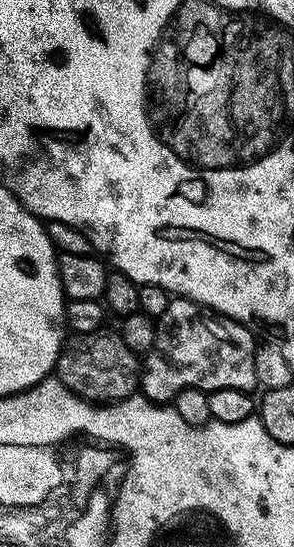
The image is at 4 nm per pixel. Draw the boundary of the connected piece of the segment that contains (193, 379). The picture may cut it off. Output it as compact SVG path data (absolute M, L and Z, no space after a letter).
M172 297L165 316L158 319L155 349L146 355L145 369L141 374L144 387L153 385L155 378L159 381L155 386L155 391L150 391L151 401L167 404L176 399L183 390L191 389L206 392L223 389L254 391L259 386L259 377L255 363L257 347L255 347L255 338L251 334L254 333L248 327L235 322L232 318L226 318L224 314L219 314L216 310L210 310L208 306L194 302L191 298Z

